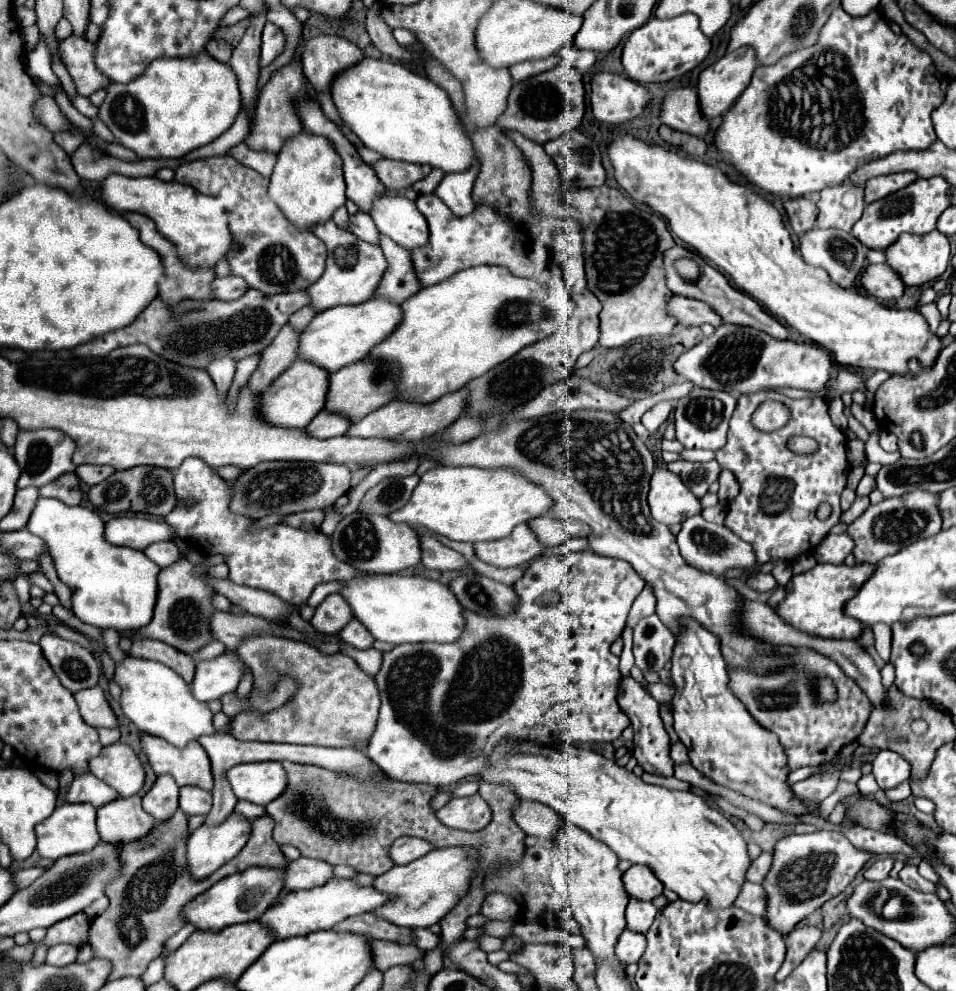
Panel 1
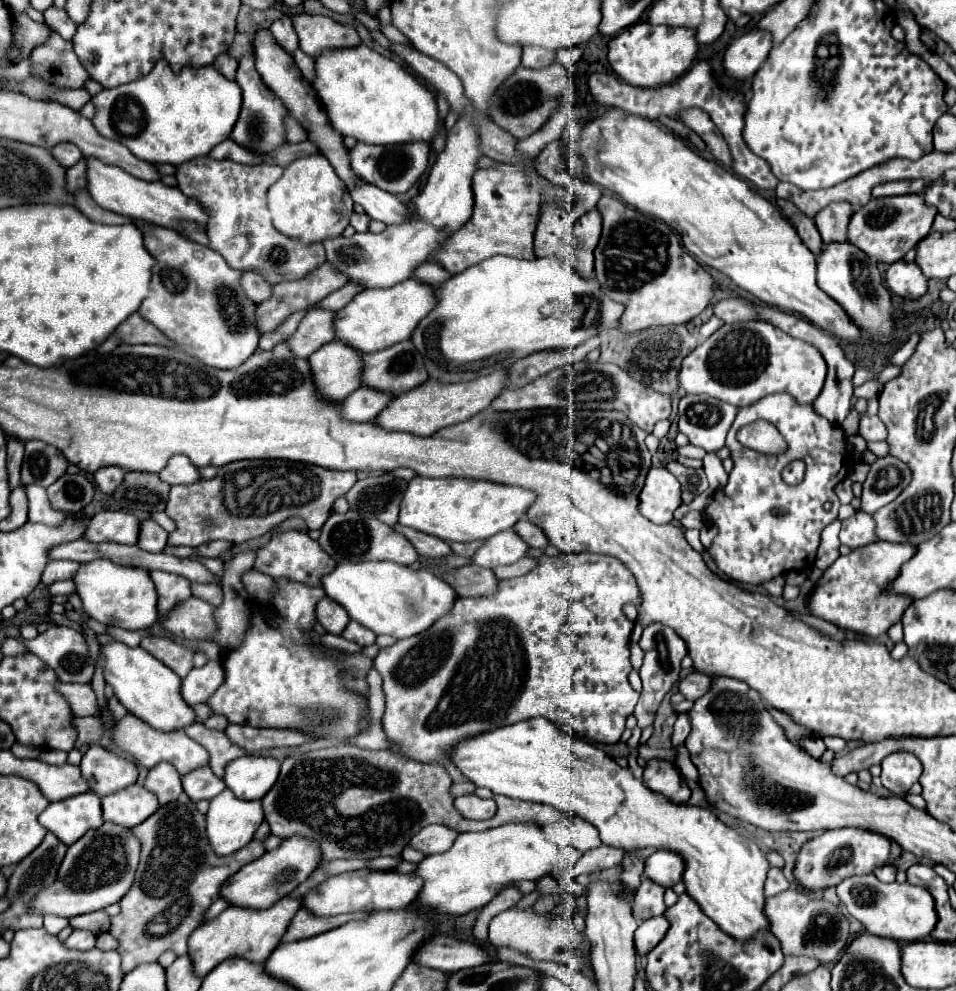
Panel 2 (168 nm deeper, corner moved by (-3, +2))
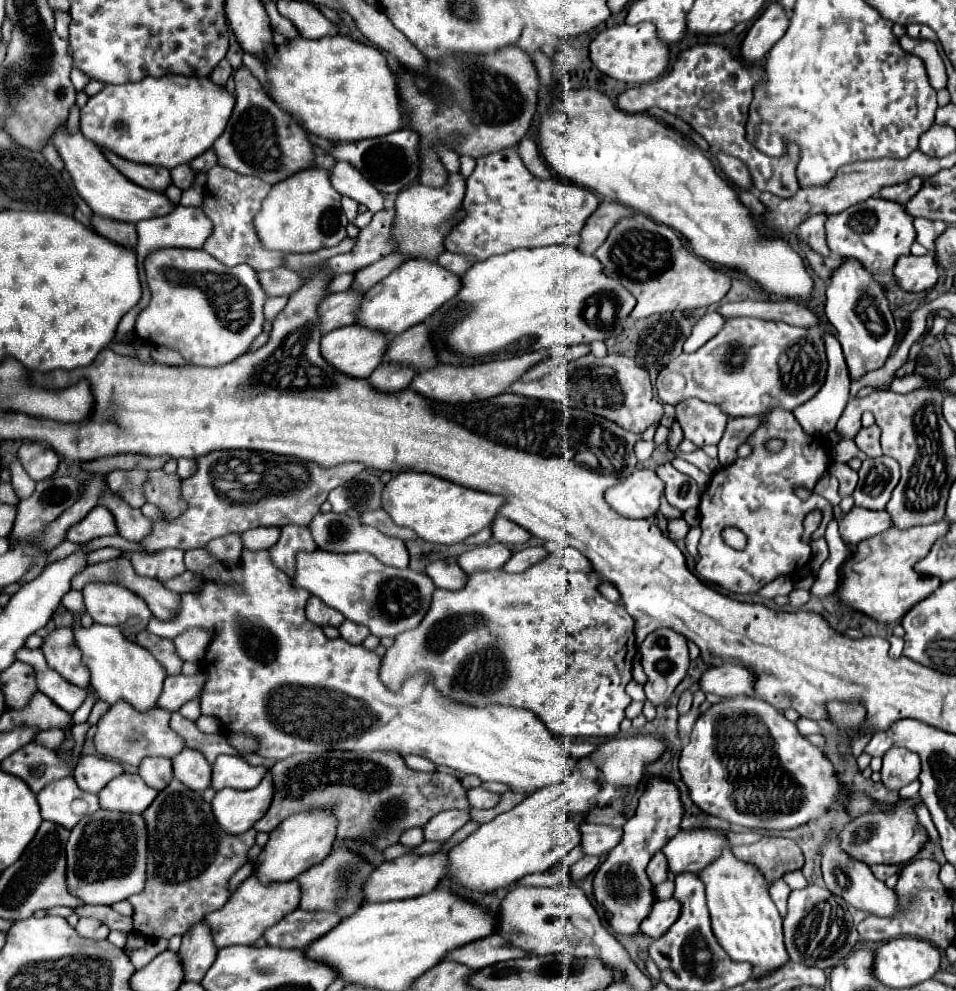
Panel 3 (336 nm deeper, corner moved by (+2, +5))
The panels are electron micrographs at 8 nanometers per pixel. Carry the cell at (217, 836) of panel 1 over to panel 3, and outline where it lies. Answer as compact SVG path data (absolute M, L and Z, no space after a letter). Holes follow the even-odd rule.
M271 771L265 773L263 781L255 789L237 791L237 789L223 789L211 801L215 819L219 825L231 833L245 833L253 827L269 809L273 799L273 775Z

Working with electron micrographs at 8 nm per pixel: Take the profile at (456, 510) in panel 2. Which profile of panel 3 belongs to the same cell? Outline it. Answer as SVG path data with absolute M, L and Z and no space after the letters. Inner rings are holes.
M401 471L383 487L381 503L397 525L409 527L419 539L437 545L453 545L463 543L469 535L489 527L505 499L501 499L501 495L467 489L429 473Z

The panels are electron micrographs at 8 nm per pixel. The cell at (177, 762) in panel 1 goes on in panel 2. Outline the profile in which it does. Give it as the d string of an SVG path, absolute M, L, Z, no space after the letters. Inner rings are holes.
M126 714L122 720L118 720L118 724L114 728L114 742L122 750L132 754L144 768L154 768L160 762L170 762L178 770L180 776L186 776L188 772L192 772L196 768L204 768L210 764L208 752L204 750L204 746L200 746L198 742L192 742L192 738L188 738L184 730L178 730L176 734L160 732L132 714Z

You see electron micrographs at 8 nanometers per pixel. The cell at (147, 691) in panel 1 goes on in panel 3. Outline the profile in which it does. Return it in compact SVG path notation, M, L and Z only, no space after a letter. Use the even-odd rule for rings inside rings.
M93 623L91 627L75 627L73 637L83 653L83 665L91 673L91 687L101 701L113 705L119 699L125 699L139 711L155 707L155 699L161 695L163 679L167 675L163 675L163 667L159 667L159 661L147 649L127 641L123 629L115 625Z

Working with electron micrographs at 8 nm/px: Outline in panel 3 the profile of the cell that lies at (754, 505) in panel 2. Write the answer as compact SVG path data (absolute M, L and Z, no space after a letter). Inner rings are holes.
M775 409L775 411L769 411L765 417L767 417L767 427L761 427L761 431L755 431L755 435L751 435L751 439L749 439L753 453L747 459L737 459L735 463L725 467L721 471L721 475L723 475L721 485L719 487L707 487L707 491L701 495L701 505L699 505L701 541L699 541L699 561L697 561L695 569L709 583L713 583L721 589L733 591L733 593L757 593L761 587L765 587L773 579L777 579L781 575L791 575L797 569L801 569L803 565L807 565L807 561L811 559L811 543L819 537L823 537L825 527L833 517L831 505L823 497L813 493L815 483L827 471L829 461L831 461L825 441L821 437L805 435L805 431L799 427L793 413L789 413L789 411ZM771 439L781 439L783 449L781 451L769 451L767 443ZM797 487L805 487L807 491L811 491L807 501L801 501L795 495ZM815 509L819 509L823 515L821 525L817 527L817 531L809 539L803 539L803 519L807 513L811 513ZM725 527L737 527L739 531L743 531L747 535L745 551L731 549L723 541L721 531Z

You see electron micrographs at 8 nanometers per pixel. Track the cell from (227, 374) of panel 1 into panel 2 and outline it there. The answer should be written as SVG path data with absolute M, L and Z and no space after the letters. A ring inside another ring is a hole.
M144 224L144 246L156 258L156 266L152 276L152 292L142 302L138 312L144 314L144 318L152 320L152 324L168 338L172 338L176 346L180 346L188 354L194 354L212 368L234 370L240 364L244 364L256 352L260 336L256 334L256 324L252 314L256 304L252 304L252 300L248 300L240 290L238 284L240 272L232 270L218 252L198 242L192 242L170 228Z

